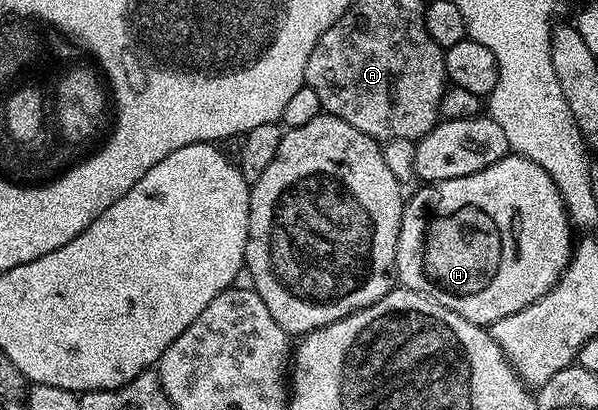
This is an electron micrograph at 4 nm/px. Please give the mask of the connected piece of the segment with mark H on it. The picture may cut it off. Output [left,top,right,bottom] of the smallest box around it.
[395,156,574,328]

